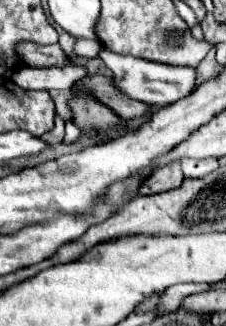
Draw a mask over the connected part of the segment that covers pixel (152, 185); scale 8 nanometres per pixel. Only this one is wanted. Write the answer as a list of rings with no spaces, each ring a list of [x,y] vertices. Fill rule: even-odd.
[[[169,163],[169,165],[163,165],[163,167],[155,169],[155,171],[151,173],[151,177],[147,177],[147,181],[141,183],[139,193],[141,193],[141,195],[163,193],[163,191],[167,191],[167,189],[175,189],[183,179],[185,179],[185,177],[183,177],[183,173],[181,173],[179,163]]]

